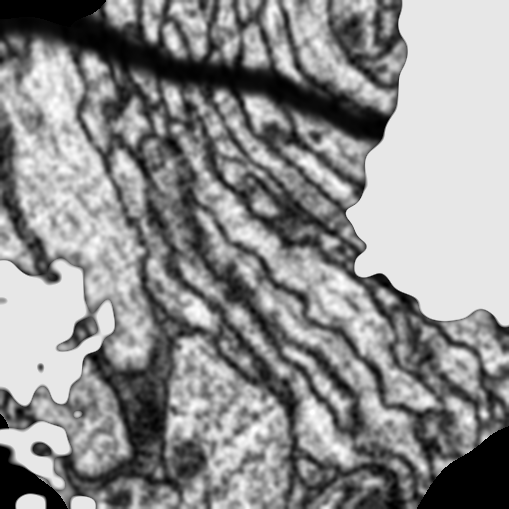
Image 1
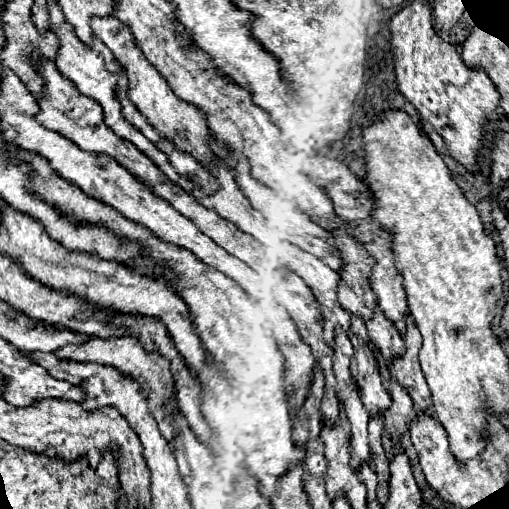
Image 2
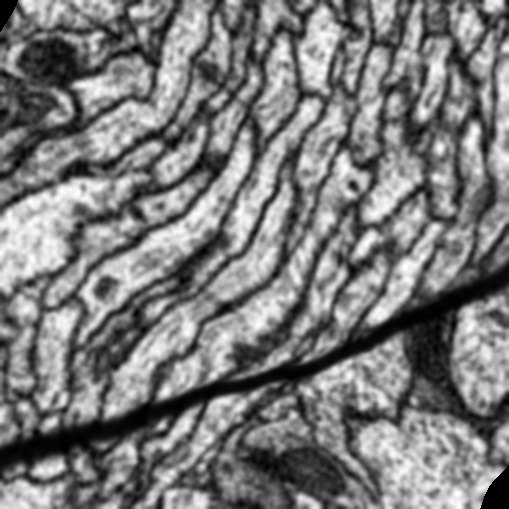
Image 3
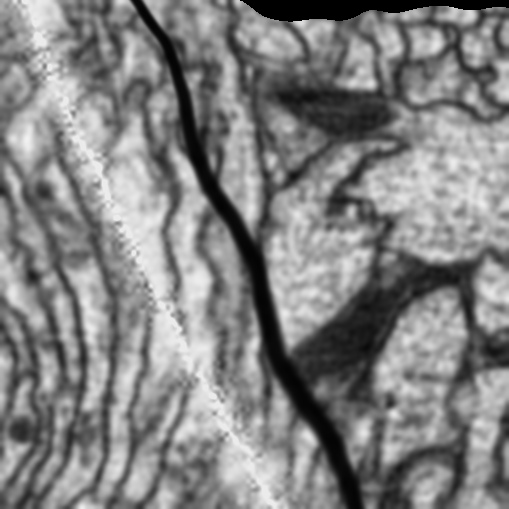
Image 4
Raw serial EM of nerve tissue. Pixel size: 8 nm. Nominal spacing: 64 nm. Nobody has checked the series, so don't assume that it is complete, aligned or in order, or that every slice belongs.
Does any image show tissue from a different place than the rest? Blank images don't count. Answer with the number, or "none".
none

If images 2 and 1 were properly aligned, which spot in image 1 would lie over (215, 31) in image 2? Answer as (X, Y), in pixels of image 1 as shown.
(307, 408)

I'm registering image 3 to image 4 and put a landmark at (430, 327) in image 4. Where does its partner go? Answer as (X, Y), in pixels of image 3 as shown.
(480, 367)

